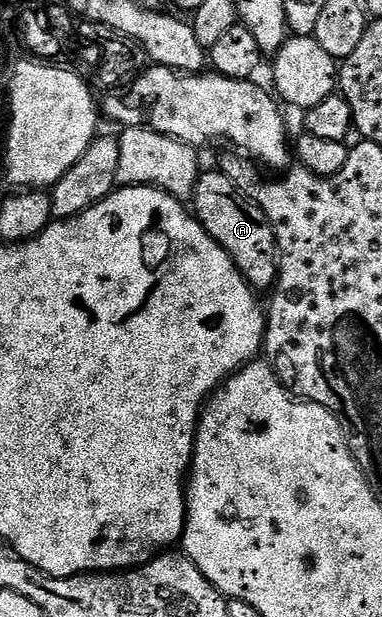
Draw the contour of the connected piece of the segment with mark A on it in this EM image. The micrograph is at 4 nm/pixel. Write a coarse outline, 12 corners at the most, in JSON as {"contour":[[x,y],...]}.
{"contour":[[218,168],[193,213],[256,292],[279,275],[265,212]]}

